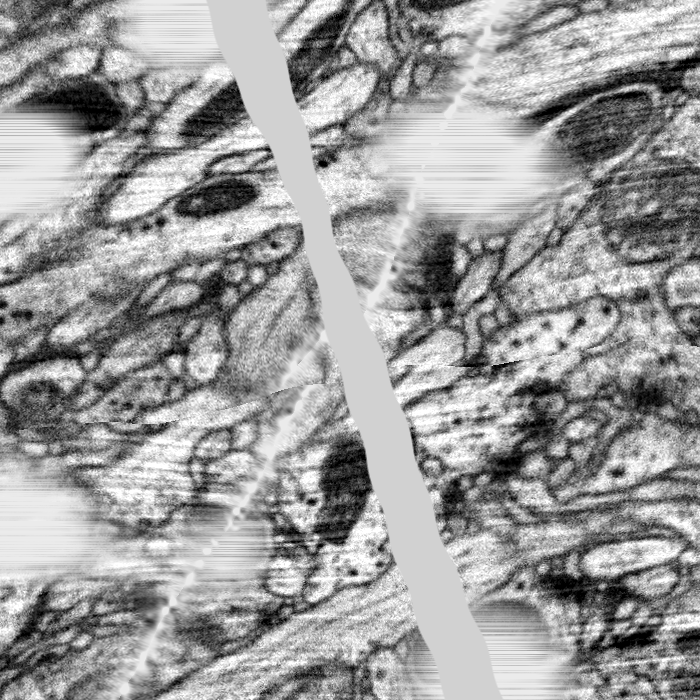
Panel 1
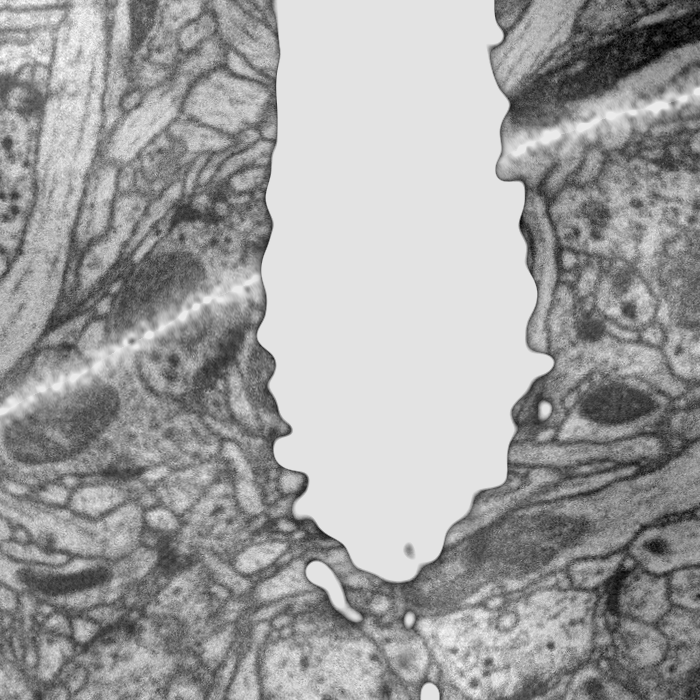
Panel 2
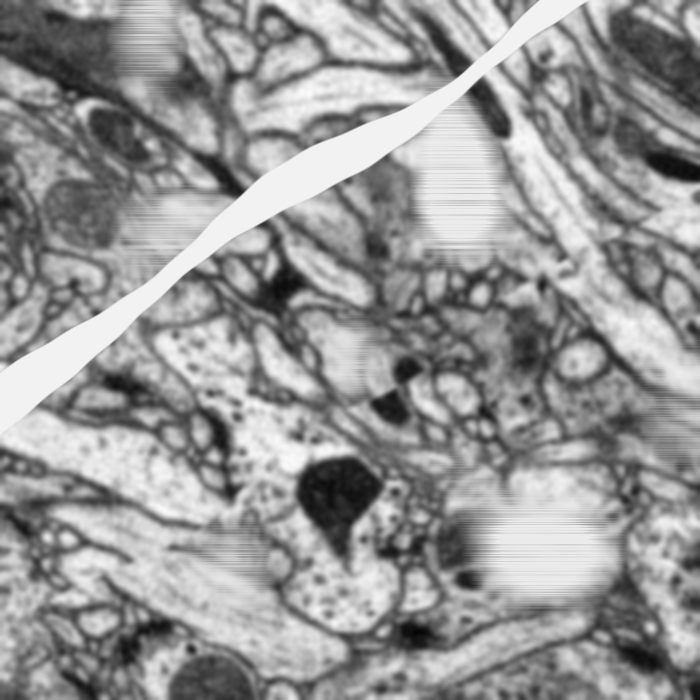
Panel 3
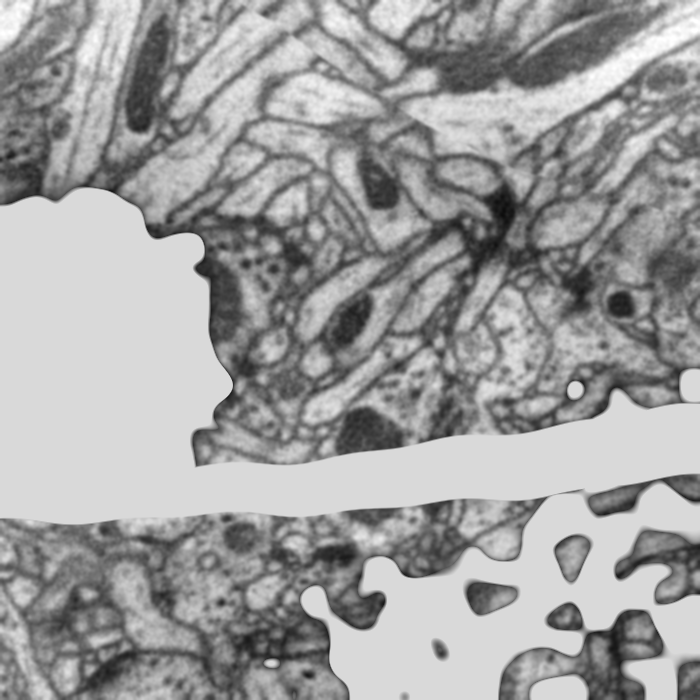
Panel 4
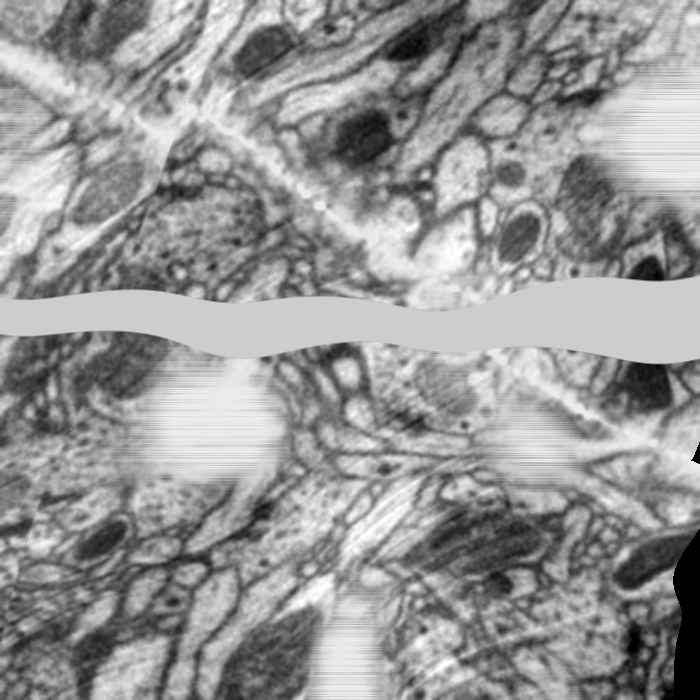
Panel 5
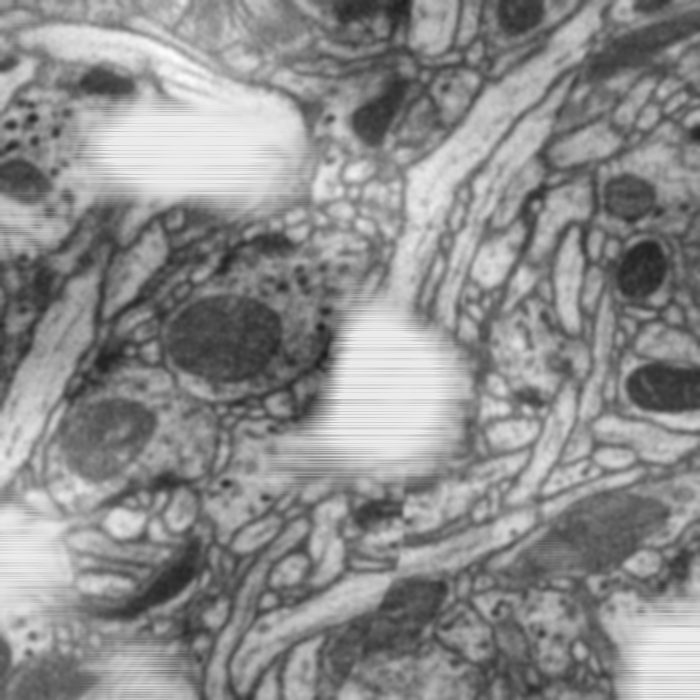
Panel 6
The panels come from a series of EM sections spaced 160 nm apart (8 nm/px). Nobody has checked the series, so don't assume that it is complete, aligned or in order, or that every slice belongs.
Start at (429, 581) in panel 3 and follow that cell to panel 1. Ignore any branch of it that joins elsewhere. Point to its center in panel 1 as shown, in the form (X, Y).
(291, 566)

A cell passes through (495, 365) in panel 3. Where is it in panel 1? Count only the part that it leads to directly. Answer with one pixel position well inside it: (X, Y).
(140, 391)

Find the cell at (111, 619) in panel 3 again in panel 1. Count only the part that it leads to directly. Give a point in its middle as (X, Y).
(652, 584)

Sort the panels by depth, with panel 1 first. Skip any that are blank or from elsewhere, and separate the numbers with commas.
1, 3, 4, 2, 6, 5

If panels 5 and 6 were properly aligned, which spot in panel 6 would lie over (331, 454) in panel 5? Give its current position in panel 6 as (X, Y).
(464, 435)

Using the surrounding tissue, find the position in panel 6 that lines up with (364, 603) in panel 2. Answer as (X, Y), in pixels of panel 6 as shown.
(437, 597)

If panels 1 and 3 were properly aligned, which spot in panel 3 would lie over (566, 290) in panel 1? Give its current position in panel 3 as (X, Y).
(171, 306)

